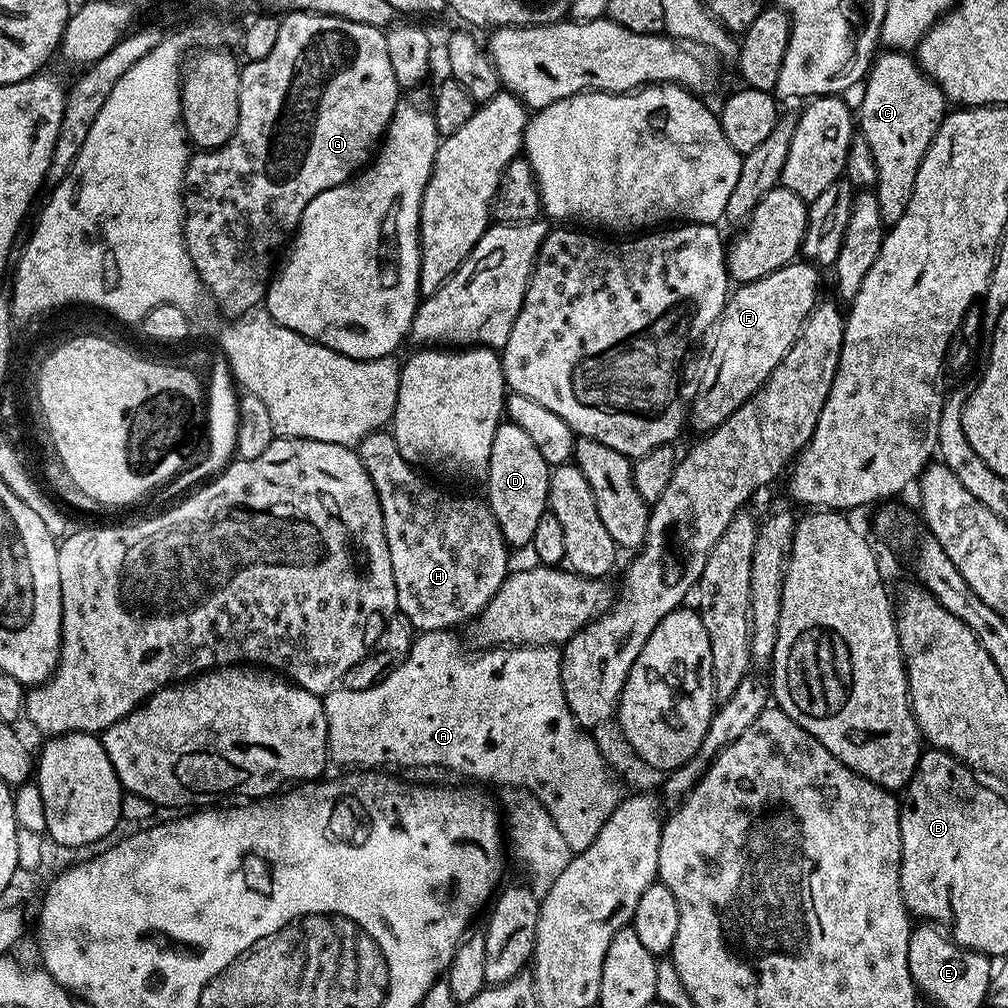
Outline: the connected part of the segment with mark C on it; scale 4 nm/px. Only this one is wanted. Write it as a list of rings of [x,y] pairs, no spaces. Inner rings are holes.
[[[881,51],[873,59],[863,85],[858,132],[869,144],[877,168],[874,191],[878,210],[885,225],[891,226],[902,218],[910,202],[918,166],[944,121],[946,101],[940,87],[924,74],[911,55],[903,52]]]

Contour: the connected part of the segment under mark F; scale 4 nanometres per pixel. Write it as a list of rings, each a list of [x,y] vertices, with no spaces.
[[[793,262],[754,282],[739,285],[729,295],[715,325],[712,349],[700,372],[692,404],[690,400],[691,427],[693,424],[700,434],[711,432],[767,382],[782,358],[786,358],[790,346],[794,346],[804,319],[818,303],[819,274],[815,264]]]

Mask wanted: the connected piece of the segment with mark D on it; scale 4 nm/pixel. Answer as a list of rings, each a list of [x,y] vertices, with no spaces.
[[[511,422],[500,423],[494,434],[494,446],[490,446],[486,503],[498,522],[504,543],[513,549],[523,544],[524,547],[531,545],[538,518],[542,518],[548,508],[549,471],[549,464],[544,461],[526,430]]]

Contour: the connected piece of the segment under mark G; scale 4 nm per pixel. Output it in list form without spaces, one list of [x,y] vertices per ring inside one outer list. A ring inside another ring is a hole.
[[[289,12],[281,19],[278,26],[278,42],[274,42],[274,50],[270,50],[270,54],[266,54],[266,58],[261,60],[247,61],[240,70],[240,105],[238,106],[238,126],[234,130],[234,134],[221,148],[213,148],[211,150],[196,150],[188,157],[188,169],[184,172],[184,187],[182,195],[184,197],[184,241],[186,242],[186,250],[192,259],[194,270],[198,274],[201,283],[204,284],[205,293],[209,297],[216,299],[216,304],[222,311],[228,315],[228,318],[239,318],[253,310],[261,307],[262,301],[267,297],[268,286],[274,275],[274,265],[277,263],[278,257],[281,255],[282,249],[289,243],[290,237],[295,233],[296,227],[300,225],[302,214],[306,210],[306,206],[310,206],[310,202],[314,202],[314,198],[318,198],[318,194],[322,194],[322,190],[330,190],[339,184],[345,184],[347,180],[352,179],[357,172],[361,171],[373,159],[374,153],[377,151],[378,145],[381,143],[382,137],[388,130],[388,124],[392,121],[392,115],[396,109],[396,105],[401,103],[402,89],[400,84],[394,78],[394,69],[390,66],[390,58],[386,55],[386,38],[381,29],[374,26],[362,26],[362,22],[346,22],[342,18],[334,18],[333,16],[319,16],[318,14],[310,14],[309,12]]]

